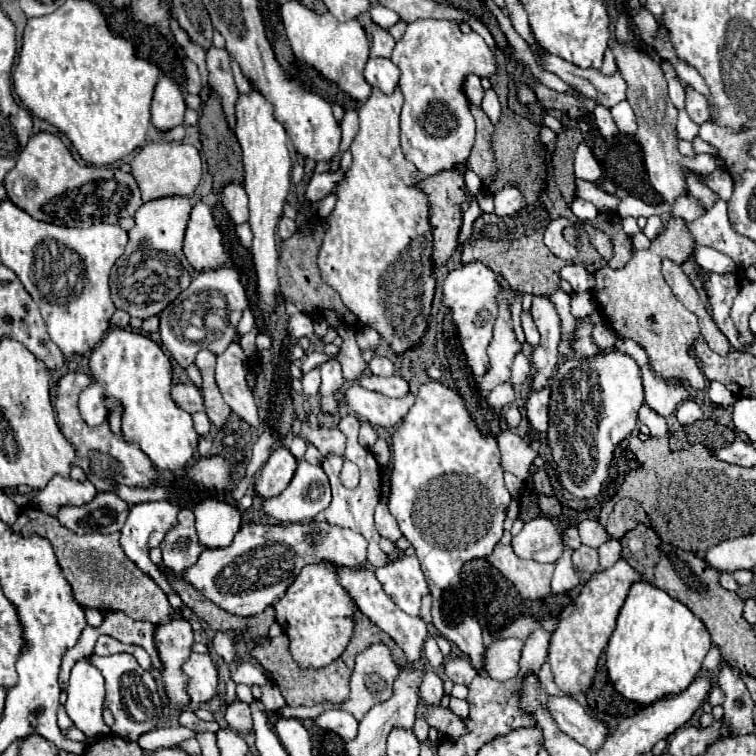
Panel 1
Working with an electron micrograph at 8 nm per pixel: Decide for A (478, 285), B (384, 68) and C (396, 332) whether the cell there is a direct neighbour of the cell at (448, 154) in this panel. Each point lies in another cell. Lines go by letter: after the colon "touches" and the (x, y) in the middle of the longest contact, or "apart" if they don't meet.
A: apart
B: touches (398, 70)
C: touches (399, 134)

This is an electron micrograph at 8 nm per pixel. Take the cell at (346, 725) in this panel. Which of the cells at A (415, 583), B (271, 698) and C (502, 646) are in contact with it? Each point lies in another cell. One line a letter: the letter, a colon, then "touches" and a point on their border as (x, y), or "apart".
A: apart
B: apart
C: apart

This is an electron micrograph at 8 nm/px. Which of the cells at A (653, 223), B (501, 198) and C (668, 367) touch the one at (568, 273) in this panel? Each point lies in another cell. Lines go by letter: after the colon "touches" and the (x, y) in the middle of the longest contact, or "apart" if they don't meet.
A: apart
B: apart
C: touches (594, 283)

